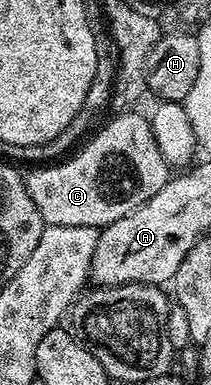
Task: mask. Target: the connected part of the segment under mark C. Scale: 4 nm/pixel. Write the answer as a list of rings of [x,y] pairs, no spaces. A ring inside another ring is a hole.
[[[138,111],[119,112],[114,115],[118,117],[112,118],[65,159],[31,168],[31,173],[25,174],[28,195],[32,195],[46,225],[83,225],[101,231],[146,205],[170,180],[172,166],[157,146],[151,118],[146,113],[134,112]]]

